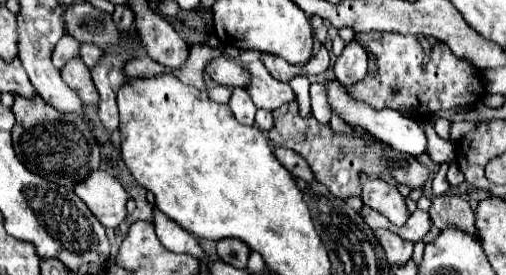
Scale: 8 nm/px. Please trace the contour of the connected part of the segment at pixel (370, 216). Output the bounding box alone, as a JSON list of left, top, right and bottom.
[363,209,391,229]

